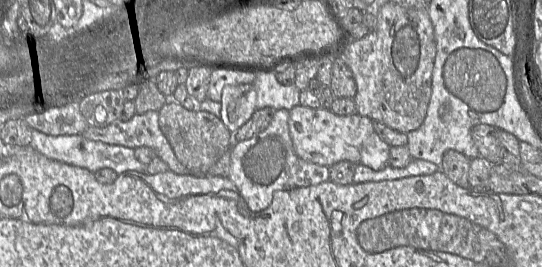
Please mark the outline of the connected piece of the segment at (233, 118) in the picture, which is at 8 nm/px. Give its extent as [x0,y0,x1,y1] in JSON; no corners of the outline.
[220,84,257,133]

